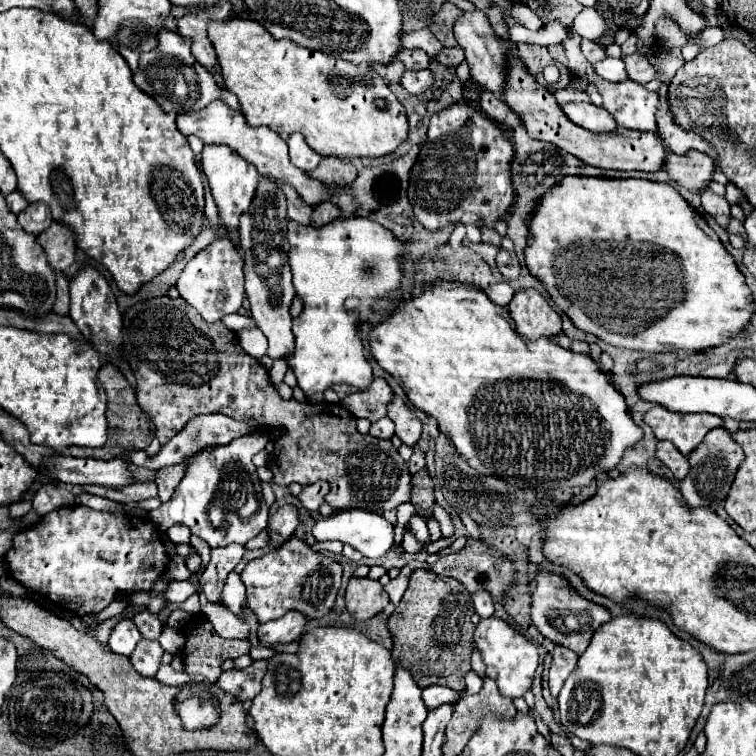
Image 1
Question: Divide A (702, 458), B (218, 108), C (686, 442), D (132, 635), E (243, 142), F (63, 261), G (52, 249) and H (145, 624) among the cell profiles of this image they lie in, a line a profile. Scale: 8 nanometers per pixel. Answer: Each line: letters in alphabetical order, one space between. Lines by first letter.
A
B E
C
D
F G
H

